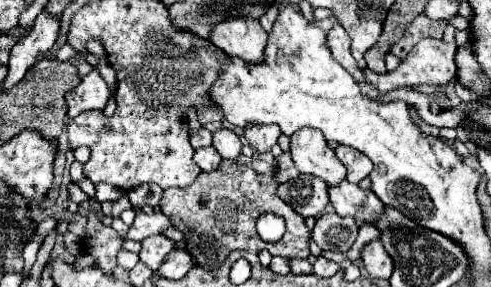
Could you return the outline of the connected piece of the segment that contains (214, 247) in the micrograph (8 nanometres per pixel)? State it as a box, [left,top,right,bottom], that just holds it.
[161,159,311,271]

